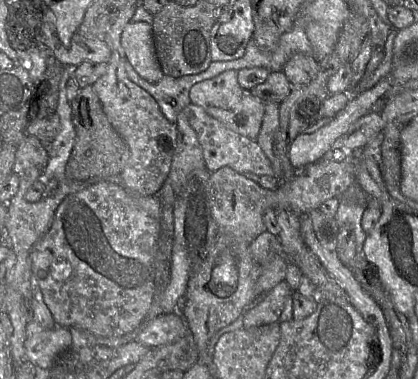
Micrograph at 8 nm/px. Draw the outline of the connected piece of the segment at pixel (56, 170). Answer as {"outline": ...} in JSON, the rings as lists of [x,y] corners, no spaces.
{"outline":[[[64,66],[59,81],[58,103],[55,113],[59,116],[59,129],[54,139],[46,145],[48,161],[39,179],[64,179],[64,171],[75,142],[75,129],[72,124],[71,102],[66,96],[66,82],[73,76],[75,66]]]}

